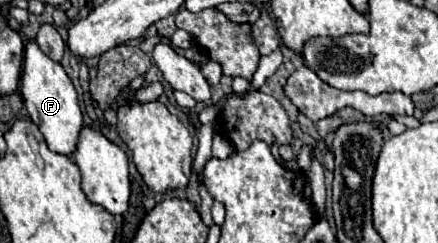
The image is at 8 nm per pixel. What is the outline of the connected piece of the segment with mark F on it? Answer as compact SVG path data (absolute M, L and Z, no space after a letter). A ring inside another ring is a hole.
M27 41L25 59L23 59L23 75L21 75L21 95L27 107L29 117L39 125L41 133L51 151L71 155L75 151L79 131L83 127L83 113L77 101L75 87L65 73L63 65L47 57L35 41Z

